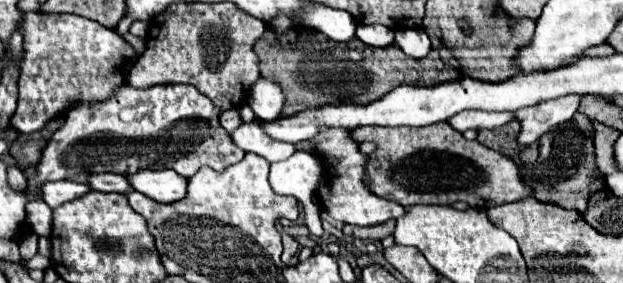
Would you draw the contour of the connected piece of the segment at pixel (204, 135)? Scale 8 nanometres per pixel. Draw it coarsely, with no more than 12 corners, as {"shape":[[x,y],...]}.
{"shape":[[194,86],[76,106],[26,198],[84,170],[222,172],[244,152]]}

